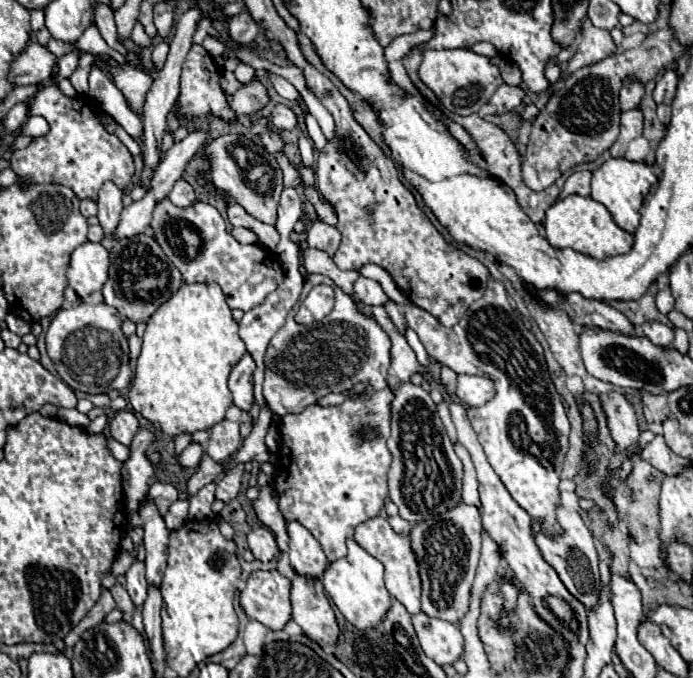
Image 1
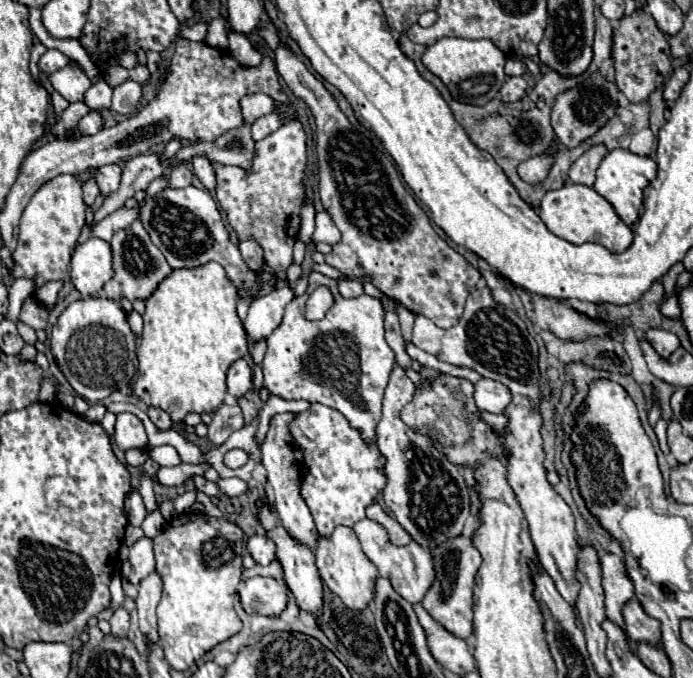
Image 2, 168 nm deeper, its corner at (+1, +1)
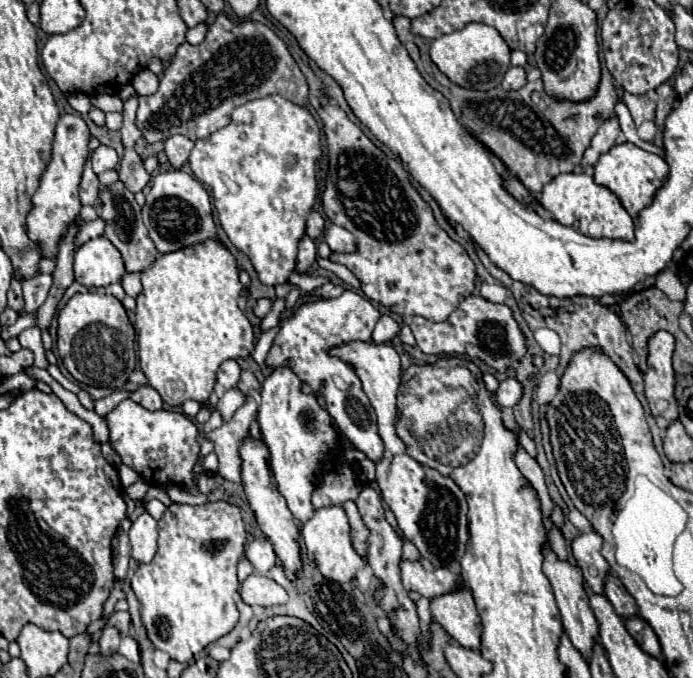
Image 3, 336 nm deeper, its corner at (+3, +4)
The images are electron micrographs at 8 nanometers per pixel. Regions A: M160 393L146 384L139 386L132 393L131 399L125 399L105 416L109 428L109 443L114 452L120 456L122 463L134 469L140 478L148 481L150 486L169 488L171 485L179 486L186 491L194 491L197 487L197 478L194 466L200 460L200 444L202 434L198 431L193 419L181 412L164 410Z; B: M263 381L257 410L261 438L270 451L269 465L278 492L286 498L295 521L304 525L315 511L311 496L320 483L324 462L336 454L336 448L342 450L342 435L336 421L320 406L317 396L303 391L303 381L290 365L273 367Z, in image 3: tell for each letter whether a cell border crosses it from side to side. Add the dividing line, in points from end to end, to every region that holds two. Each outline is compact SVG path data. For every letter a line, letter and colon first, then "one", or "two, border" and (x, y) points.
A: two, border (130, 399), (151, 410), (161, 409)
B: one

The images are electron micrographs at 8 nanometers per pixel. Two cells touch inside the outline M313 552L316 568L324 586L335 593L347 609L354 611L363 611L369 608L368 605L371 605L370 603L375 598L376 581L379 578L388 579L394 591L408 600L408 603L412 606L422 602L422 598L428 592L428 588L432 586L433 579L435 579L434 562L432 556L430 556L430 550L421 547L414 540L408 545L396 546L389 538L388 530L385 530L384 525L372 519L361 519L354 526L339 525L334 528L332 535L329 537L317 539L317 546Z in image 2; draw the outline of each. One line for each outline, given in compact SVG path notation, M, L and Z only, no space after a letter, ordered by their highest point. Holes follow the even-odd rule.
M364 518L351 528L360 540L360 546L362 546L366 557L376 565L378 572L380 572L380 578L388 579L394 591L408 600L412 606L421 603L435 579L434 562L430 556L430 550L421 547L414 540L408 545L396 546L389 538L388 530L385 530L384 525L376 520Z
M339 525L329 537L319 537L314 552L316 568L324 586L335 593L347 609L363 611L375 598L376 581L380 578L376 565L366 557L360 540L351 526Z

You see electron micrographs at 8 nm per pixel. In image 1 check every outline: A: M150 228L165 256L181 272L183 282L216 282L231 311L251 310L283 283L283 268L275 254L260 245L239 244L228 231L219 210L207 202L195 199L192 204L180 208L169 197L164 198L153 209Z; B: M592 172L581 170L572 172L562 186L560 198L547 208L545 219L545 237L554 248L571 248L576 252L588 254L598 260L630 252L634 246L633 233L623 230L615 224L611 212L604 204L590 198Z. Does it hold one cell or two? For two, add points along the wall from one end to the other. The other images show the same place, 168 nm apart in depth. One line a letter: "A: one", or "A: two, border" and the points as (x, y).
A: one
B: two, border (560, 197), (571, 193), (589, 197)

